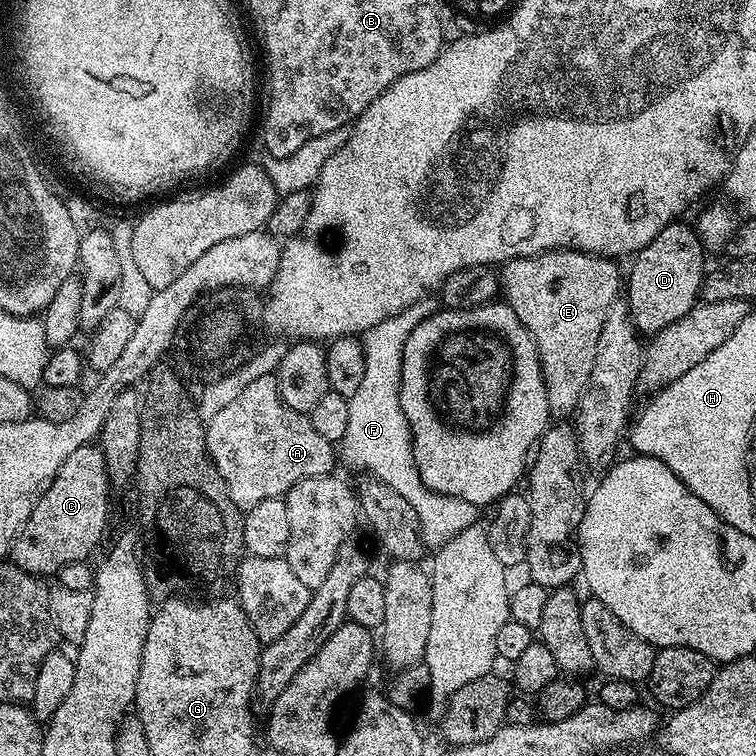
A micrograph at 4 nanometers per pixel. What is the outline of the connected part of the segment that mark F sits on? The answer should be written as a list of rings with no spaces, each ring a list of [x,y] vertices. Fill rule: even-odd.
[[[429,298],[427,300],[419,300],[414,302],[414,306],[410,306],[406,310],[402,310],[402,314],[394,314],[394,318],[386,318],[386,322],[378,322],[378,326],[370,326],[370,330],[366,330],[362,334],[362,343],[364,353],[366,354],[366,374],[362,377],[362,383],[358,385],[358,391],[353,396],[348,397],[348,405],[350,406],[350,419],[346,426],[346,434],[342,441],[342,460],[345,465],[350,462],[350,450],[352,450],[352,460],[360,460],[360,462],[368,462],[368,466],[378,466],[384,464],[386,466],[404,466],[404,492],[406,498],[410,498],[410,506],[414,506],[414,510],[420,519],[420,530],[424,534],[425,545],[429,549],[435,550],[441,548],[446,542],[450,542],[450,538],[454,538],[458,534],[462,534],[462,530],[466,530],[471,524],[477,523],[481,519],[481,505],[471,504],[470,502],[462,502],[453,496],[443,496],[440,492],[431,492],[422,482],[422,478],[418,474],[418,466],[414,462],[414,454],[412,453],[412,435],[408,429],[406,422],[406,414],[402,414],[402,406],[400,405],[400,379],[402,378],[402,352],[406,338],[410,338],[410,330],[414,330],[414,326],[418,326],[418,322],[422,322],[426,317],[431,316],[433,312],[441,311],[442,305],[439,299]],[[406,484],[412,484],[414,492],[408,492]]]

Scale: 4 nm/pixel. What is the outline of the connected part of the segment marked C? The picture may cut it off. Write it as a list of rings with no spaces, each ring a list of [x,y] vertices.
[[[84,444],[58,470],[50,490],[42,494],[30,518],[12,539],[11,563],[41,578],[55,577],[70,562],[87,561],[88,555],[100,544],[108,528],[108,515],[112,512],[114,485],[108,474],[104,453],[99,447]]]

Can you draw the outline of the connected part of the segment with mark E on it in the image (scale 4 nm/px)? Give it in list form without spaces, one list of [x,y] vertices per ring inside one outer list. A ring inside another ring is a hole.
[[[555,248],[552,252],[539,252],[537,256],[508,260],[498,272],[498,284],[503,299],[518,314],[522,326],[534,338],[538,350],[542,378],[546,386],[549,413],[568,418],[580,404],[580,395],[588,385],[590,370],[594,370],[594,354],[598,350],[598,334],[602,334],[602,322],[606,310],[621,295],[622,268],[615,259],[607,256],[592,256],[588,252],[575,252],[569,248]]]

